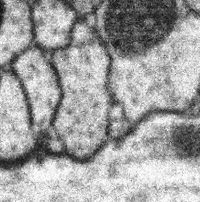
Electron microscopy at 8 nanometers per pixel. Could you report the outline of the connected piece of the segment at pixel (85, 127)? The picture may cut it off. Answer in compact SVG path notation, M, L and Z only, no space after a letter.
M79 19L69 46L50 52L49 59L60 76L63 90L52 133L63 140L65 152L73 158L91 158L109 139L109 112L114 98L108 89L112 58L107 49L93 29Z

